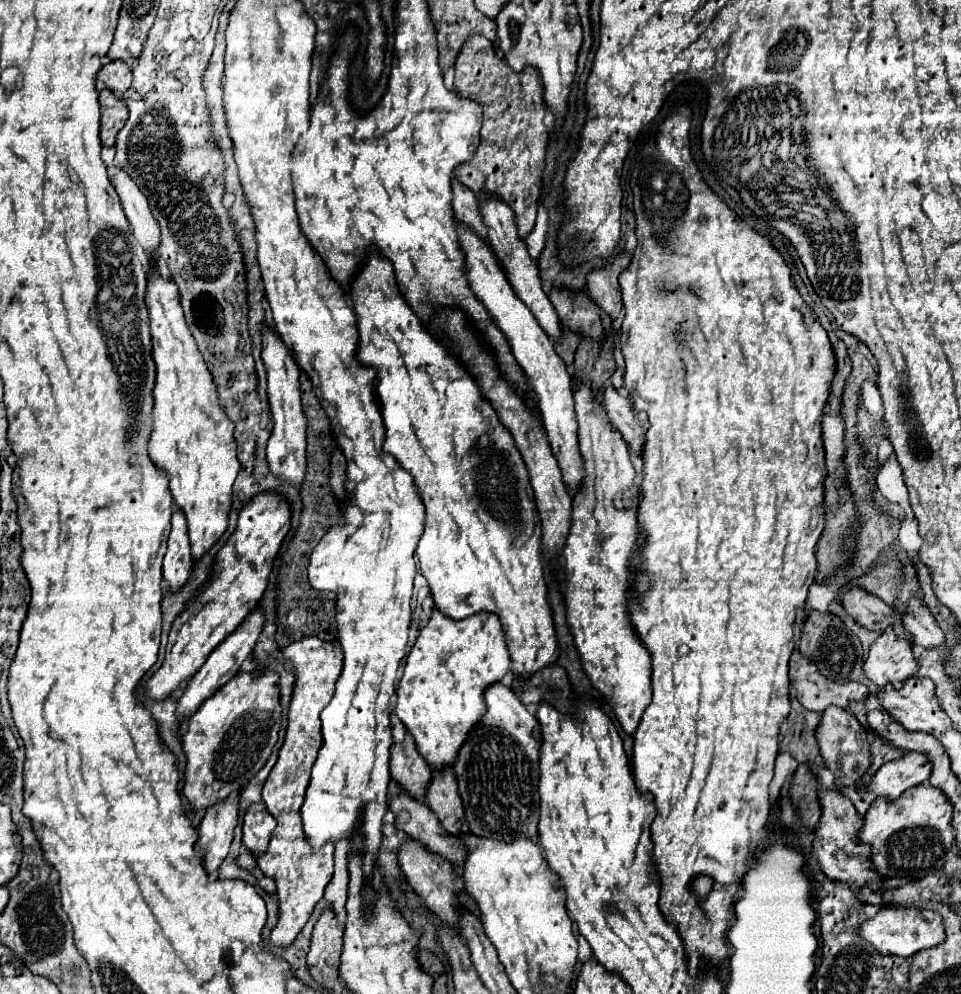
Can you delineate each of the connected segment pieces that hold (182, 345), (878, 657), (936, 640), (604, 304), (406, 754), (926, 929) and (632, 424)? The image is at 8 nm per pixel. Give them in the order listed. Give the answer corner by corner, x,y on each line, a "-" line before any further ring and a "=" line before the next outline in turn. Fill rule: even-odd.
157,259
149,261
145,307
149,311
153,361
157,367
149,455
153,463
169,473
171,495
187,517
193,559
199,559
227,529
231,487
241,467
235,455
235,423
225,415
225,407
219,405
213,375
209,375
185,323
179,287
173,277
165,279
161,275
=
887,627
879,639
871,645
869,657
865,661
865,675
877,685
883,687
891,683
901,687
901,683
917,675
919,665
911,653
911,643
897,637
893,627
=
921,599
909,601
909,611
903,615
903,627
921,649
935,649
945,645
945,633
935,623
927,605
=
621,253
611,263
607,263
607,267
595,269
587,275
589,297
611,319
619,319
619,315
623,311
619,275
621,275
621,271
625,271
625,267
629,267
629,261
631,259
625,253
=
405,733
401,743
393,743
391,747
391,777
415,799
425,795
431,781
431,767
417,755
417,747
413,747
409,733
=
883,907
873,919
867,919
857,929
857,935
863,941
871,943
881,955
897,955
897,957
911,957
913,953
939,945
945,939
941,917
935,911
905,909
905,907
=
607,381
607,385
603,385
601,389
603,395
603,409
609,417
609,421
613,421
613,427
617,427
621,431
621,435
625,437
625,441
637,451
641,453
641,445
643,445
643,433
649,427
649,421
645,419
645,413
635,415
631,401
627,397
621,397
611,381

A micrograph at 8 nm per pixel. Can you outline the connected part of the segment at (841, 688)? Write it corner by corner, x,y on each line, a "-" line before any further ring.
793,653
789,661
789,681
795,687
797,701
809,711
825,711
829,705
847,709
851,703
867,703
869,689
861,683
837,683
825,679
815,663
801,653

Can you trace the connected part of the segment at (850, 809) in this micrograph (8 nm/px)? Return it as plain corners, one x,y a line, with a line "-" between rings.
819,789
819,805
821,805
821,819
815,829
813,841
813,855
819,861
821,871
833,881
847,881
857,885
869,885
873,891
881,889
881,879
877,871
871,867
871,849
857,841
857,831
863,825
863,817
857,813
851,799
841,795
839,791

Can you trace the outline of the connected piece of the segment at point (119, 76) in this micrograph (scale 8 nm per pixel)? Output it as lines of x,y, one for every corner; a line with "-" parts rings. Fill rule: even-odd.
109,61
101,67
101,71
97,73
99,83
103,83
107,89
111,89
113,93
121,95
123,91
129,89
131,85
131,67
125,61

